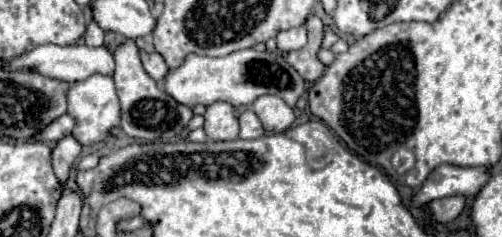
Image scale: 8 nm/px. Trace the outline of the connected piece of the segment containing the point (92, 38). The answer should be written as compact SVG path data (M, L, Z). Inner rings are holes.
M92 20L86 28L86 34L84 34L84 42L88 46L104 46L104 30Z

